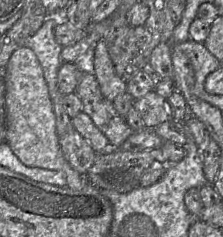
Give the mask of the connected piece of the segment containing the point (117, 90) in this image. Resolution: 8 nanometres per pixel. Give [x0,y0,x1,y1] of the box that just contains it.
[94,40,127,101]

